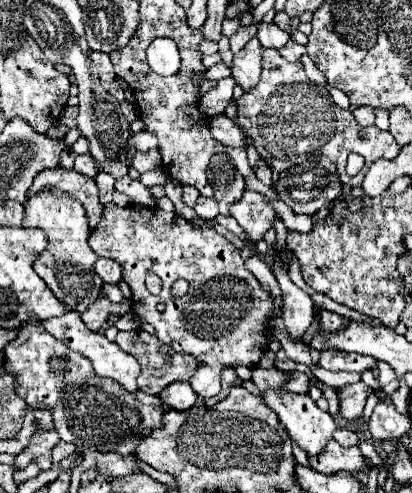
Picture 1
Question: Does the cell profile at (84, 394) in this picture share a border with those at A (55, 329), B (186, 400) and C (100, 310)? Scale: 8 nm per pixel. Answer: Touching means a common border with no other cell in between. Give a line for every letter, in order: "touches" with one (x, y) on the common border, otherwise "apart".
A: touches (87, 359)
B: touches (162, 401)
C: apart

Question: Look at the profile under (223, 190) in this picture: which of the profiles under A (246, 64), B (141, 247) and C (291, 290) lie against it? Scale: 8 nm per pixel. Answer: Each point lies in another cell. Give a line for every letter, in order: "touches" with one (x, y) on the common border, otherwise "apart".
A: apart
B: apart
C: apart

